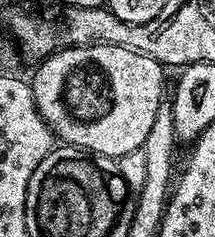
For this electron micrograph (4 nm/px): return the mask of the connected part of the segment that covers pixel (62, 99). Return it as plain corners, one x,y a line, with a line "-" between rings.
68,44
45,58
35,69
36,75
30,78
32,95
38,112
44,118
45,124
52,129
53,135
61,143
74,146
101,159
119,160
125,158
130,152
140,150
150,133
158,106
166,96
164,94
165,67
138,50
121,46

